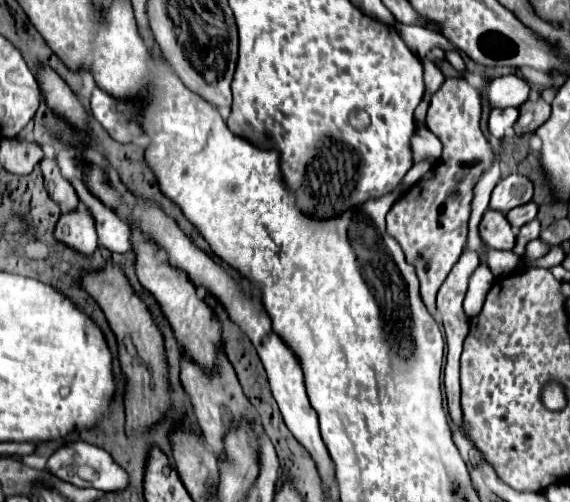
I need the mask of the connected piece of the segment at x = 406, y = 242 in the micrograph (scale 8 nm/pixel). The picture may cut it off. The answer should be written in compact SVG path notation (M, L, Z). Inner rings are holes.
M464 77L446 79L432 95L426 115L426 127L442 141L442 157L434 165L434 177L418 181L416 189L410 187L402 197L402 203L398 199L386 215L388 233L396 237L408 263L416 267L420 297L438 323L436 293L466 247L474 185L494 163L494 151L480 129L480 115L480 93Z

